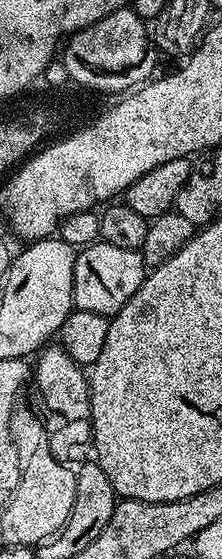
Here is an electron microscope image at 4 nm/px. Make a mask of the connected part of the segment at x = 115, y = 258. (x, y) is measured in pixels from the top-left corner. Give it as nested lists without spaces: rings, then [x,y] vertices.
[[[103,240],[91,242],[77,253],[74,260],[74,284],[72,300],[77,310],[98,312],[105,316],[117,314],[128,303],[130,296],[138,292],[144,283],[146,267],[139,250],[117,248]]]

